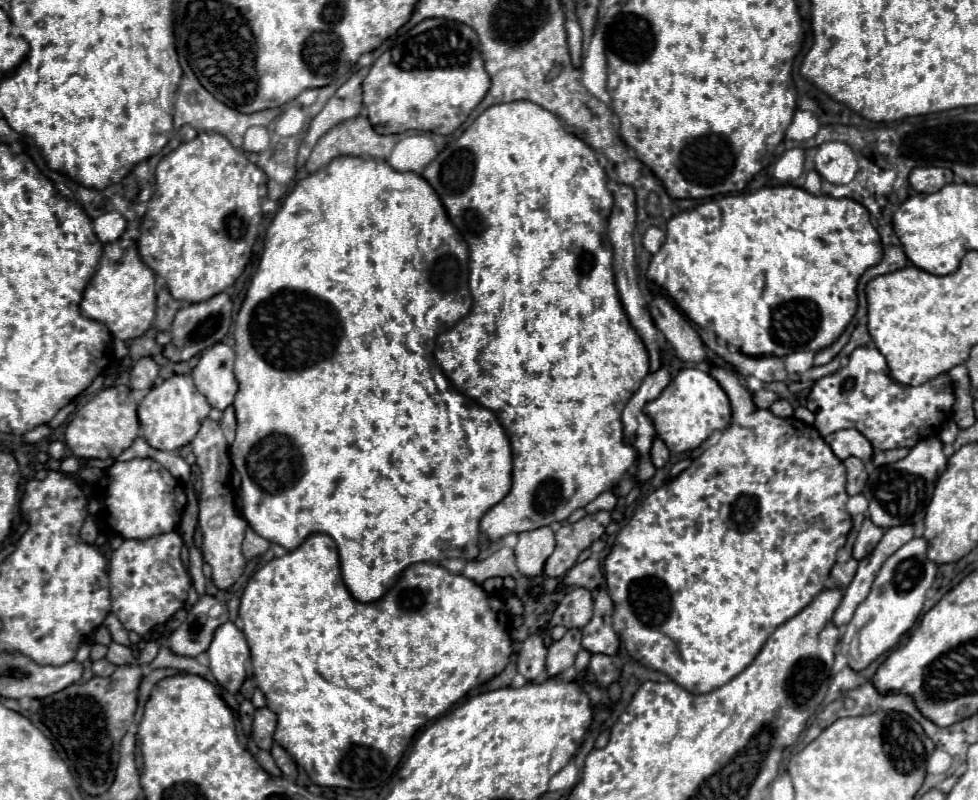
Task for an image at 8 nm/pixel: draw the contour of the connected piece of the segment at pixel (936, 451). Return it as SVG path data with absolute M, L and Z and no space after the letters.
M938 436L926 438L918 442L906 458L880 468L866 464L866 470L868 470L868 484L862 490L862 494L870 502L870 508L868 508L870 520L884 530L898 524L920 524L922 518L926 516L930 494L934 494L934 482L938 480L938 474L946 470L942 440Z

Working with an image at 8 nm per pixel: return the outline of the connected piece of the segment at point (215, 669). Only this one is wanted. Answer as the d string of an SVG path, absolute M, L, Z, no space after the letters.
M224 622L214 632L206 654L210 660L210 670L218 684L230 692L238 692L246 680L246 662L250 658L250 648L242 630L238 630L234 622Z

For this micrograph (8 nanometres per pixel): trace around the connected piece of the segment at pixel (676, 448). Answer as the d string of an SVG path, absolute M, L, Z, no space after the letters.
M698 368L680 370L678 376L666 386L666 390L662 390L656 400L644 406L644 412L652 418L656 434L674 454L696 450L714 430L724 430L732 418L730 400L726 392L708 372Z

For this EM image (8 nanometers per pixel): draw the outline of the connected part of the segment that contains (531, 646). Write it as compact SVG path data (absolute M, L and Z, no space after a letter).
M532 634L524 640L518 656L518 672L528 680L536 680L546 670L546 654L548 648L540 634Z

